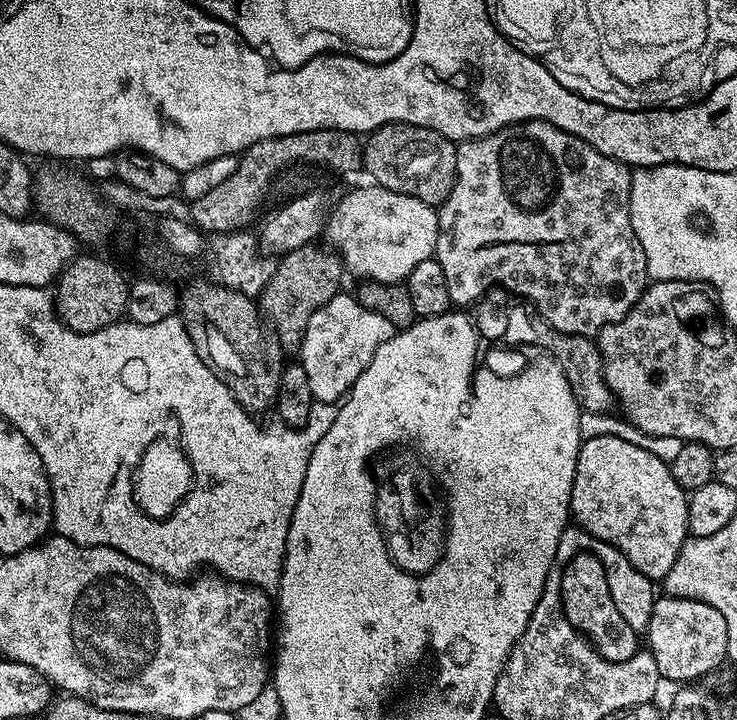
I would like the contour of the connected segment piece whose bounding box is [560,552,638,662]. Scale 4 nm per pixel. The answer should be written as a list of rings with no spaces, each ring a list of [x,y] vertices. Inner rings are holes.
[[[579,552],[574,558],[563,563],[562,586],[560,597],[563,610],[569,622],[592,643],[596,653],[610,662],[626,662],[635,656],[638,645],[635,644],[632,627],[618,614],[618,606],[614,606],[614,598],[610,594],[610,586],[602,578],[600,563],[594,554]]]

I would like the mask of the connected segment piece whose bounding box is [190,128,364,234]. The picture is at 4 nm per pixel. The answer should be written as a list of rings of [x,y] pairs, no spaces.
[[[314,130],[313,132],[299,132],[298,134],[286,134],[278,138],[266,138],[251,144],[239,157],[234,174],[226,178],[226,182],[220,183],[215,190],[210,190],[203,198],[191,201],[192,215],[190,220],[204,234],[231,233],[237,231],[252,216],[252,211],[260,204],[268,183],[279,174],[283,168],[291,164],[321,164],[332,172],[360,172],[364,163],[364,146],[361,137],[355,132],[343,132],[342,130]]]

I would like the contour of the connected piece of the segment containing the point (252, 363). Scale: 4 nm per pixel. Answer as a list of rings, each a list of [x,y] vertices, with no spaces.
[[[211,279],[208,280],[196,280],[192,285],[189,286],[185,292],[181,291],[178,296],[178,312],[182,317],[192,339],[192,345],[194,350],[198,354],[198,358],[202,358],[204,363],[215,372],[216,377],[228,387],[234,394],[234,398],[244,408],[245,412],[251,412],[253,414],[261,414],[275,405],[276,399],[278,398],[278,382],[282,382],[282,374],[284,373],[284,366],[286,363],[286,353],[280,344],[280,339],[276,337],[275,332],[272,331],[271,327],[266,323],[261,310],[260,305],[253,297],[247,296],[246,294],[239,293],[237,290],[228,289],[226,286],[213,282]]]

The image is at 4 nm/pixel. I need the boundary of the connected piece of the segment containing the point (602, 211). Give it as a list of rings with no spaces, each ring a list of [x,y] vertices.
[[[524,120],[521,124],[509,124],[507,128],[498,130],[479,140],[466,140],[457,147],[456,181],[450,194],[439,205],[440,233],[434,259],[442,266],[442,274],[446,274],[446,287],[450,290],[453,305],[475,305],[484,293],[491,288],[505,288],[513,297],[525,296],[532,303],[531,307],[539,312],[540,317],[554,330],[562,330],[575,336],[595,337],[606,326],[618,322],[638,302],[638,298],[650,283],[646,270],[646,254],[642,254],[642,242],[634,234],[634,226],[630,222],[630,186],[633,169],[627,164],[618,162],[582,142],[574,134],[562,130],[545,120]]]

